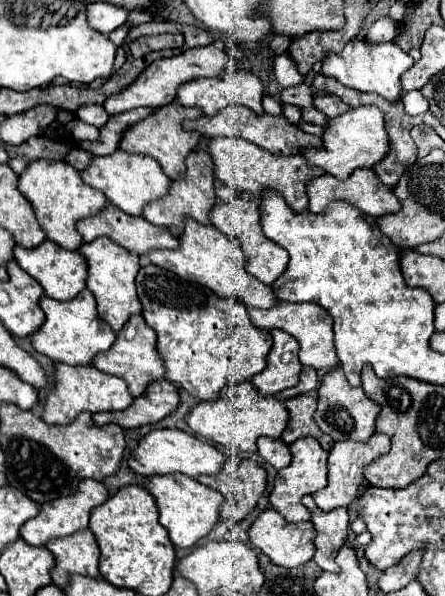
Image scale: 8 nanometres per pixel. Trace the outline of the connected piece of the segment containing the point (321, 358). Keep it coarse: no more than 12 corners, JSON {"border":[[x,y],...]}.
{"border":[[315,302],[249,308],[257,328],[279,328],[315,370],[339,366],[333,318]]}

